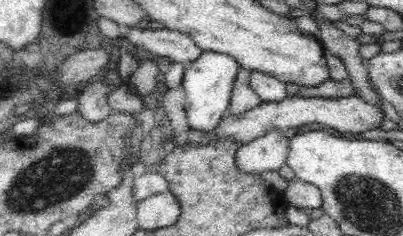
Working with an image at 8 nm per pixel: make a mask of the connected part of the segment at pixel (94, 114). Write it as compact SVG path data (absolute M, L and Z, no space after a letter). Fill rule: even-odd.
M102 82L86 87L84 93L78 99L77 110L84 117L84 120L95 123L100 120L101 116L107 115L110 108L108 102L106 102L106 95L110 95L117 87L114 84Z

